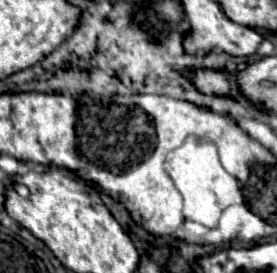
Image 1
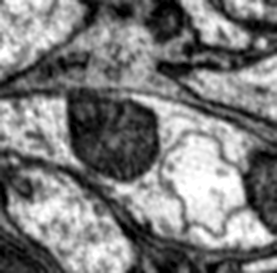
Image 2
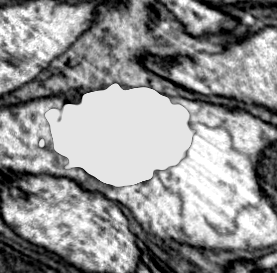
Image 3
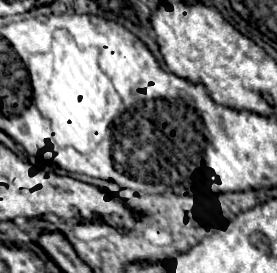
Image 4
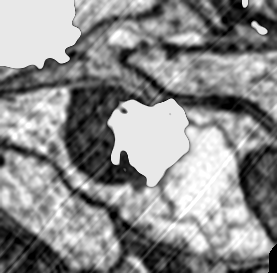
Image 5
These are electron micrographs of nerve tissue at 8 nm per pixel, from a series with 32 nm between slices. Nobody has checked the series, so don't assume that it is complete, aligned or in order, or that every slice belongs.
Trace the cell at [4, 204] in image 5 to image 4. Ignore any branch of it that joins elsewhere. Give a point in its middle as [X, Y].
[198, 45]

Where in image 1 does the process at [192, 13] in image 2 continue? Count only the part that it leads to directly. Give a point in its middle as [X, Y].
[212, 31]

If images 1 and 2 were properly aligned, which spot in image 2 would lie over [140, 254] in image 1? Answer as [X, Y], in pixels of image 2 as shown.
[146, 254]

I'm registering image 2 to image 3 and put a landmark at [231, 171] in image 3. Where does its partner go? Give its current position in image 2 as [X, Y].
[223, 179]

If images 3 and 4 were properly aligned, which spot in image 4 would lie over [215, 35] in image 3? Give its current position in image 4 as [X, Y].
[45, 223]

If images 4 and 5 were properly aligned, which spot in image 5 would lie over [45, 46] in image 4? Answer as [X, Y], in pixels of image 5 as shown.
[232, 227]

